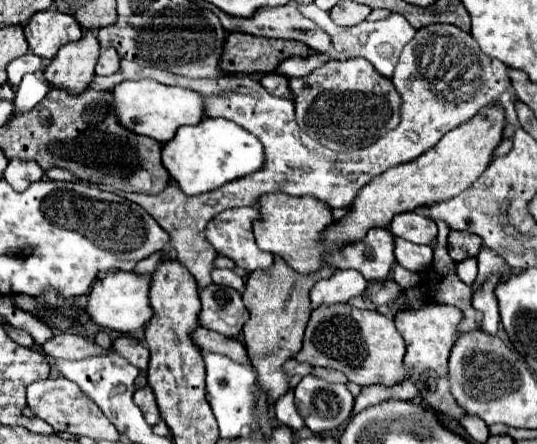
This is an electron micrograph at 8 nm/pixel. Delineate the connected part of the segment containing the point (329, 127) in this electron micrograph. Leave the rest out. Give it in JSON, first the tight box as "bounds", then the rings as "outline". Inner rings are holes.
{"bounds":[289,59,401,151],"outline":[[[365,59],[327,61],[305,77],[289,79],[295,95],[297,125],[321,145],[333,151],[349,151],[375,143],[399,125],[401,97],[391,79],[379,75]]]}

